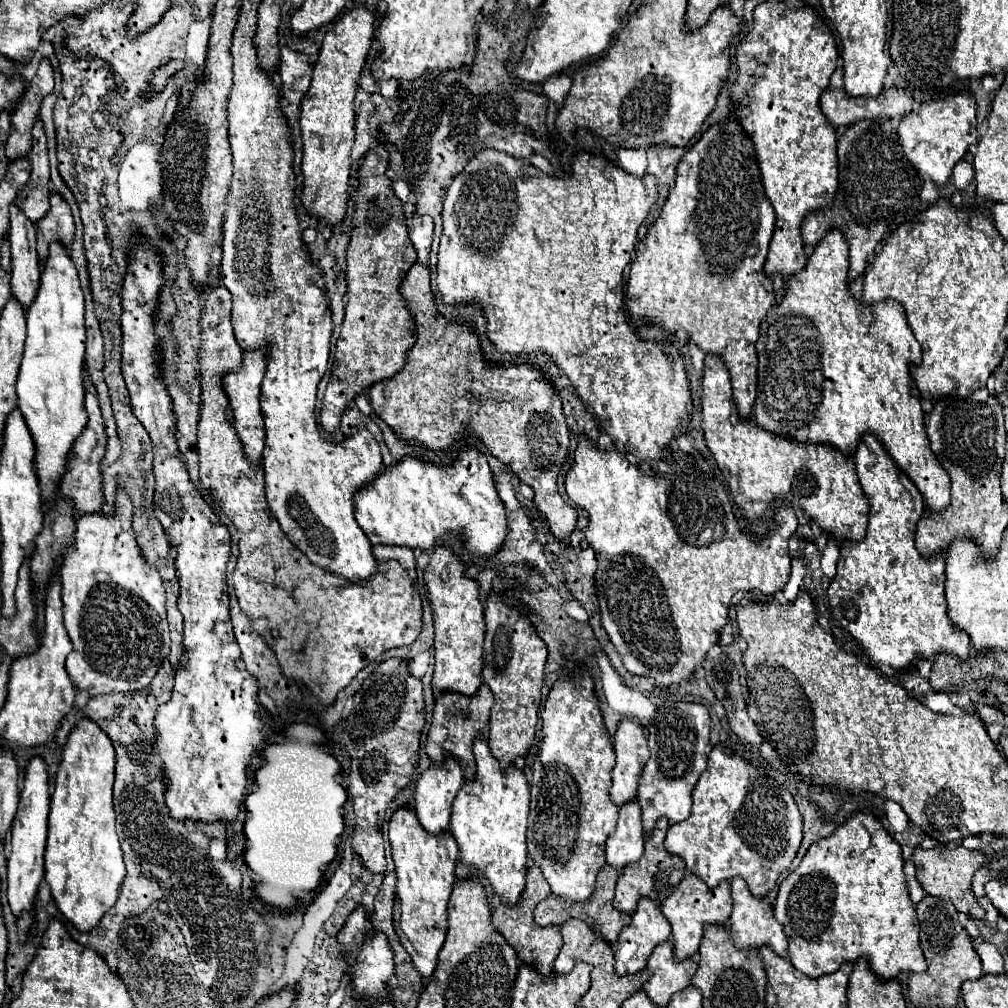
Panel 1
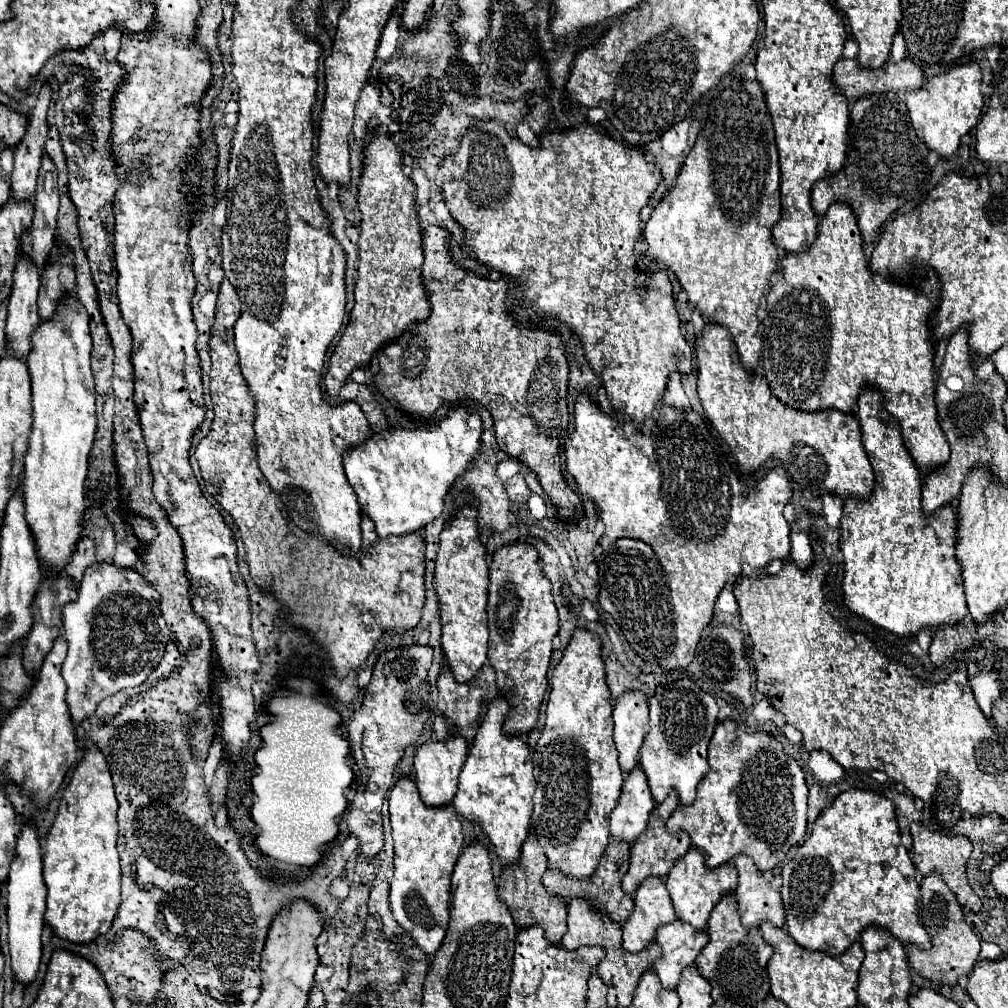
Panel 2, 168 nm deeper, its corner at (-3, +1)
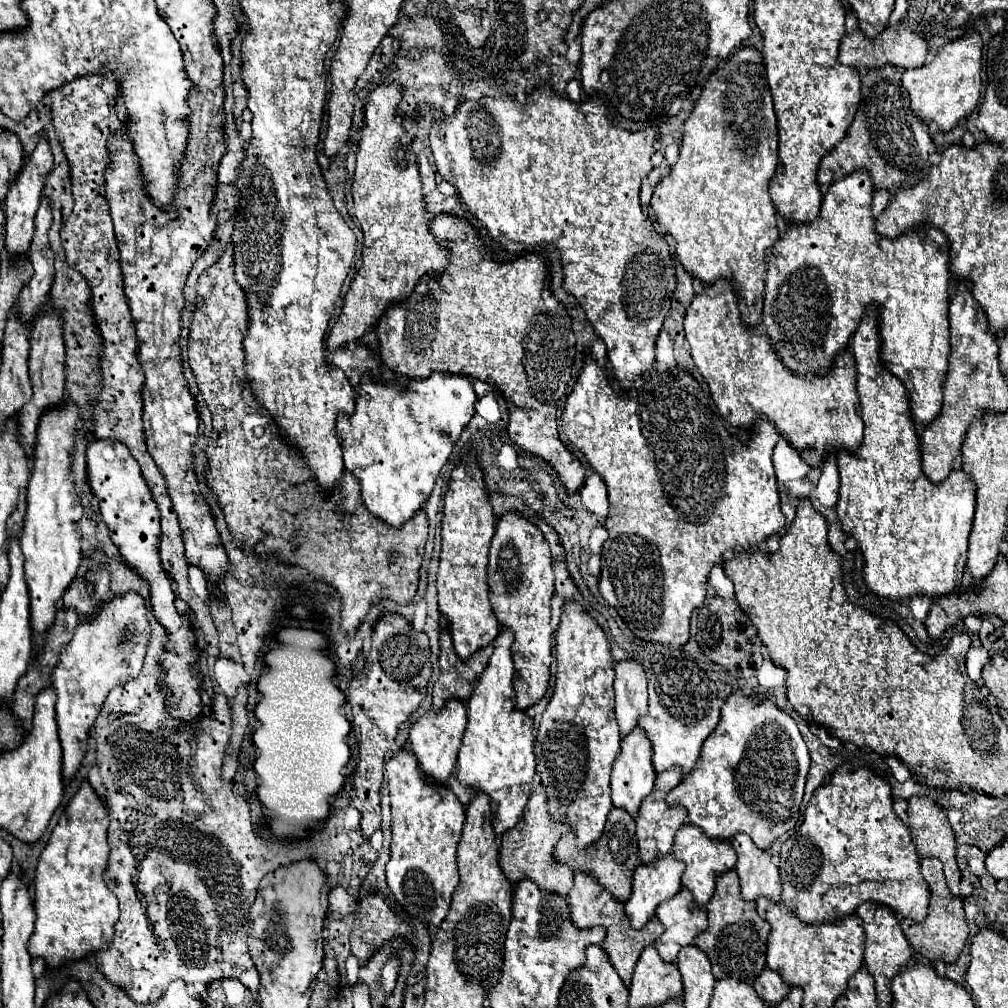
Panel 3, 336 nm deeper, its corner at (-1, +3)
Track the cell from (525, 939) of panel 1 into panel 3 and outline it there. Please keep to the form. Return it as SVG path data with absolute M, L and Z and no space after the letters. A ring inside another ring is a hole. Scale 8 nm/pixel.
M538 786L524 810L522 820L508 830L502 836L502 848L500 848L500 868L504 872L504 876L508 878L508 882L516 888L522 880L532 880L538 884L538 888L546 894L558 894L558 896L568 896L570 888L574 886L574 874L570 872L568 866L554 866L552 860L552 850L558 844L562 836L562 826L558 826L554 820L548 818L546 812L546 794L542 790L542 786Z

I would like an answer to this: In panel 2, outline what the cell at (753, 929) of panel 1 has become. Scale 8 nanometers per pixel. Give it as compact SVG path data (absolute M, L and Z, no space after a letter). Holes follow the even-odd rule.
M736 856L738 868L738 914L746 928L758 926L762 920L770 920L774 926L784 926L784 908L780 892L772 888L764 872L760 872L750 856Z

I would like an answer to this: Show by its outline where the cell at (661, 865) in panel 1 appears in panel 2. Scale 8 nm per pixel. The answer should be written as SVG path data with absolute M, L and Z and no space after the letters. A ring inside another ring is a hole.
M670 792L668 798L652 808L652 816L648 818L648 828L644 830L644 836L640 836L640 840L636 840L636 844L632 844L632 858L630 858L630 868L628 874L624 876L622 882L622 890L628 894L634 894L636 888L640 886L642 880L650 878L650 876L662 876L666 878L670 868L674 866L674 862L684 856L688 852L688 848L692 846L690 836L686 832L678 832L678 834L670 834L666 828L666 820L668 816L674 812L674 808L678 806L678 796L676 792Z

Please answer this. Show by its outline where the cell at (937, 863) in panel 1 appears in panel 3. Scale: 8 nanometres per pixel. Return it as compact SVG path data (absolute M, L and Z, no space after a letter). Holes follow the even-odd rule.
M912 796L908 800L908 828L912 834L912 842L916 846L918 858L938 858L944 864L944 876L948 882L948 888L958 898L968 898L972 894L972 884L968 884L962 878L962 872L956 866L956 840L954 832L942 812L942 808L936 804L934 798L928 796Z

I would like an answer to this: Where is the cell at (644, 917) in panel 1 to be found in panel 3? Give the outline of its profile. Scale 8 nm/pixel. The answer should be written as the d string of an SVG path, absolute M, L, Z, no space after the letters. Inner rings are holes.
M668 854L658 862L638 866L634 872L632 896L624 904L624 912L630 920L634 930L640 930L654 918L658 904L670 900L680 892L680 878L682 878L682 862Z

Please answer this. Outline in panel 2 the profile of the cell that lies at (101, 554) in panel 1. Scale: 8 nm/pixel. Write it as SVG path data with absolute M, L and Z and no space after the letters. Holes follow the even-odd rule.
M94 564L86 570L84 574L84 580L80 582L80 590L78 590L78 600L76 602L70 602L64 606L64 638L66 638L66 644L68 644L68 656L62 664L62 678L68 686L68 692L66 692L66 704L68 704L68 710L70 710L70 718L74 720L74 724L80 724L82 720L86 720L88 716L92 716L92 712L96 710L96 706L106 698L106 696L112 696L124 688L132 688L132 686L140 686L148 674L158 666L160 658L164 656L164 650L166 650L166 642L168 642L168 626L160 614L160 594L148 586L148 580L144 576L140 576L138 572L134 570L126 570L126 568L118 568L114 564Z

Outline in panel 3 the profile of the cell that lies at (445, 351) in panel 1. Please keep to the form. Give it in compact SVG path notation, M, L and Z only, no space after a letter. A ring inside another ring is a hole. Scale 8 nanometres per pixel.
M450 214L436 216L430 224L430 232L436 232L436 240L450 248L450 264L440 278L418 284L410 300L390 306L390 310L380 318L376 334L380 340L382 362L394 374L406 378L420 380L434 372L442 372L470 376L492 384L508 400L508 438L522 450L546 460L560 476L562 488L568 494L578 492L584 484L584 466L562 444L556 430L556 410L560 408L572 378L572 362L576 354L574 334L570 330L566 308L550 294L548 255L541 251L527 252L526 257L496 262L488 248L484 248L484 242L472 224Z

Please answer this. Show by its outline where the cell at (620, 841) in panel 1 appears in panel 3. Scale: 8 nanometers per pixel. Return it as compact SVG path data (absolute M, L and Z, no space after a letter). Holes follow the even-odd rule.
M634 728L634 734L626 736L620 742L620 754L614 762L612 770L612 806L614 808L624 808L632 818L638 816L640 804L646 796L650 796L654 788L654 768L650 766L650 742L646 742L646 736L642 734L642 728Z

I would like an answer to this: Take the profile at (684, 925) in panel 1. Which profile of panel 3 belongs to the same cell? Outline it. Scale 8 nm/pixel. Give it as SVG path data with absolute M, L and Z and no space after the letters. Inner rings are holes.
M690 824L682 826L682 830L678 830L674 848L672 848L672 856L686 864L686 870L682 874L682 888L692 892L696 908L702 908L708 904L708 900L712 898L714 888L716 888L716 878L720 874L732 870L736 864L734 848L728 842L714 842L714 840L706 838L704 832L700 832L696 826L690 826Z

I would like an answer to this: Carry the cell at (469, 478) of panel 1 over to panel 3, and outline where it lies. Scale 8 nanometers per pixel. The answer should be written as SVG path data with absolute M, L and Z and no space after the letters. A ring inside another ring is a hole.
M436 372L426 380L408 382L406 390L398 390L390 384L376 384L370 376L362 378L356 398L356 410L352 416L342 416L336 422L336 432L342 444L346 470L352 472L354 478L358 478L362 486L362 500L376 518L380 518L388 526L400 528L424 506L424 502L432 494L442 466L454 450L456 440L474 416L476 400L478 398L474 394L474 388L466 376Z

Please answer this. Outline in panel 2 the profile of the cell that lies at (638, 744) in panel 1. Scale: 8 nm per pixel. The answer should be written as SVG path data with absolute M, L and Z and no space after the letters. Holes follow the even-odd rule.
M628 690L614 702L614 742L620 754L622 772L630 772L648 732L648 698L638 690Z

